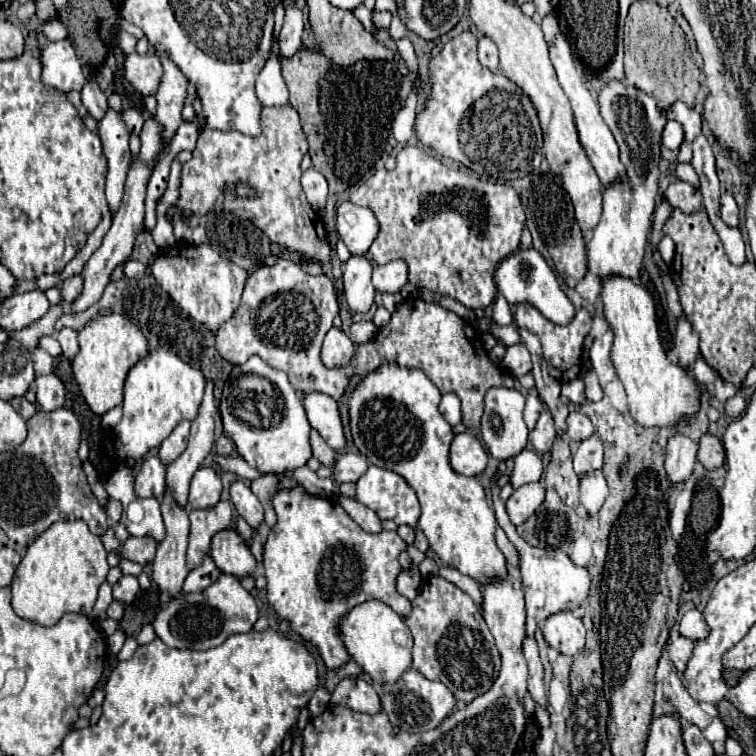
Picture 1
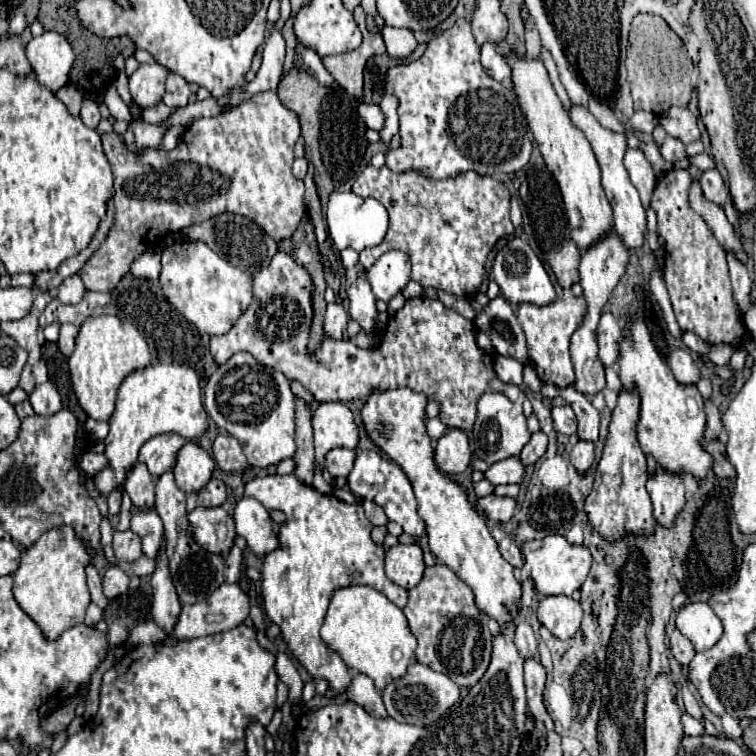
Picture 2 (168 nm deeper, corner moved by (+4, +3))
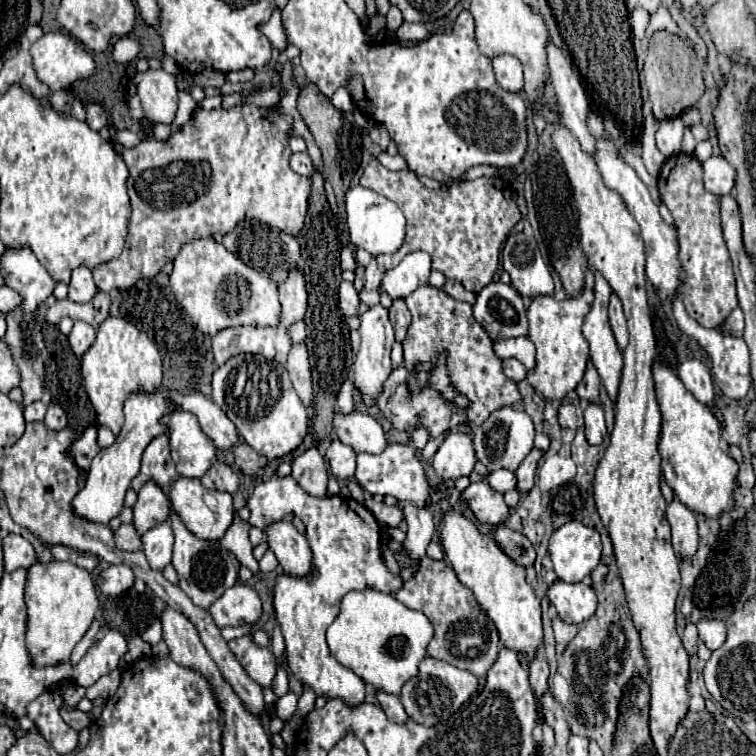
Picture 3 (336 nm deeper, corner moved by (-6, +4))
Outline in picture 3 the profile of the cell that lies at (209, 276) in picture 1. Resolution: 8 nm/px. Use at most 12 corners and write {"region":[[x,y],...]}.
{"region":[[212,238],[184,244],[170,286],[204,334],[276,326],[276,282]]}

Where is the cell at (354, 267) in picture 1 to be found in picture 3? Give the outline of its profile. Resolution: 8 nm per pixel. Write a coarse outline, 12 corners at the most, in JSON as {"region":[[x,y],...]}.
{"region":[[370,306],[358,328],[352,366],[366,404],[392,372],[394,326],[384,306]]}

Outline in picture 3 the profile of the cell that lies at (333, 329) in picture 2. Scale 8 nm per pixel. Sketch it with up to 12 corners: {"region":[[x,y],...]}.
{"region":[[340,282],[340,310],[358,316],[360,298],[352,282]]}

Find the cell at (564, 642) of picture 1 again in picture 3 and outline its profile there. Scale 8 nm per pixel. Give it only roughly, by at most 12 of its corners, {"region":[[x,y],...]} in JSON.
{"region":[[556,580],[546,596],[560,620],[582,626],[596,594],[582,582]]}

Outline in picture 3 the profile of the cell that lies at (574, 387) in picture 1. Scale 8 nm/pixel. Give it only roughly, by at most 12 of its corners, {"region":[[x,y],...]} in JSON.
{"region":[[596,272],[596,290],[582,334],[590,360],[612,398],[622,378],[608,302],[610,284]]}

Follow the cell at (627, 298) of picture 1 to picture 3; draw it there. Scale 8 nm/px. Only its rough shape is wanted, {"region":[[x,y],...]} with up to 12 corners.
{"region":[[654,362],[662,474],[698,514],[732,510],[720,422]]}

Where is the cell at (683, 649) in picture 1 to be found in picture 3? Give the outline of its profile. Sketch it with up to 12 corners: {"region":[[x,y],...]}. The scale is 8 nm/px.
{"region":[[692,622],[682,632],[682,644],[690,656],[698,652],[698,632]]}

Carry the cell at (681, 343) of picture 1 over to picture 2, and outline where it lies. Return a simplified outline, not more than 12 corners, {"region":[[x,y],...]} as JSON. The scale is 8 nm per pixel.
{"region":[[686,347],[670,355],[678,383],[696,385],[700,367]]}

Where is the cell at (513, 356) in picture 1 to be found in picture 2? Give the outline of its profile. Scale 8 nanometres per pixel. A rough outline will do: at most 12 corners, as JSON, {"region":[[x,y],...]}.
{"region":[[498,295],[474,319],[494,349],[528,363],[526,337]]}

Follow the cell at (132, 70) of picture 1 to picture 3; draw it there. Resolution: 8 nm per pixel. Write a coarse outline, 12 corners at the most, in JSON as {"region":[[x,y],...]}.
{"region":[[162,68],[132,82],[146,118],[170,124],[178,110],[176,76]]}

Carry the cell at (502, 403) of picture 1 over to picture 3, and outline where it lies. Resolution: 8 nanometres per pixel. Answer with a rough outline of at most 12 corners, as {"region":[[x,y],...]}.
{"region":[[512,406],[474,428],[490,472],[516,470],[534,448],[534,422]]}

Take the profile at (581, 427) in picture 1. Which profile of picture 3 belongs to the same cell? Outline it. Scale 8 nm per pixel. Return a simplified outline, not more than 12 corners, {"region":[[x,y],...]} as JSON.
{"region":[[562,404],[558,420],[562,428],[584,428],[582,408]]}

